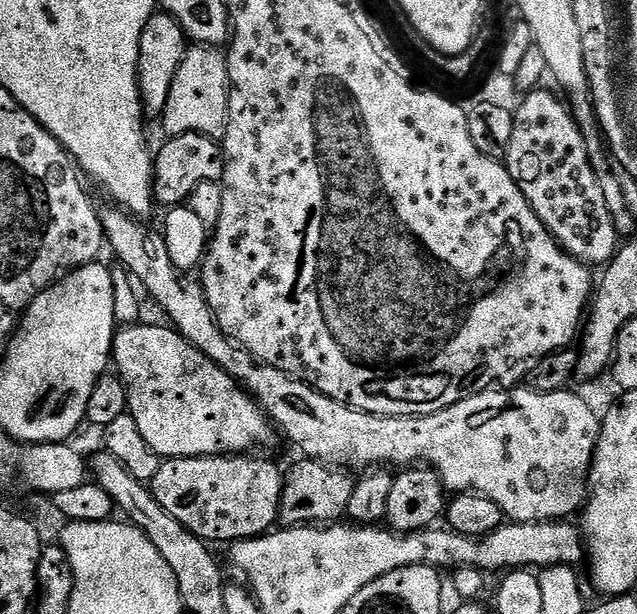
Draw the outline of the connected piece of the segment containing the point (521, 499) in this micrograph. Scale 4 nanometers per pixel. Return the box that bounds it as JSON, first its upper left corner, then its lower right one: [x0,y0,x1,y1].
[99,206,602,524]

